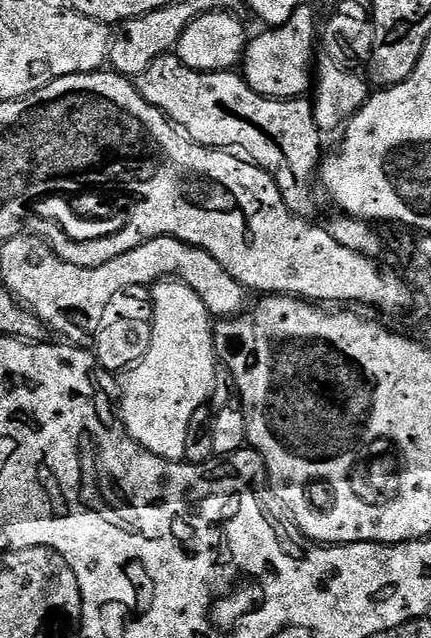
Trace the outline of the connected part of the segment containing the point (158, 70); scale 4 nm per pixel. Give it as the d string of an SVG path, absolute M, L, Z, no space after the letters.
M173 52L161 54L154 62L147 64L145 71L137 75L135 85L143 100L147 100L147 104L162 110L169 121L184 131L194 142L218 150L240 152L254 166L262 166L275 180L287 208L291 208L294 214L312 215L313 205L317 202L316 196L313 195L315 175L323 157L323 149L321 150L323 134L317 128L312 101L304 97L264 98L246 84L240 73L227 70L192 70L184 66Z

